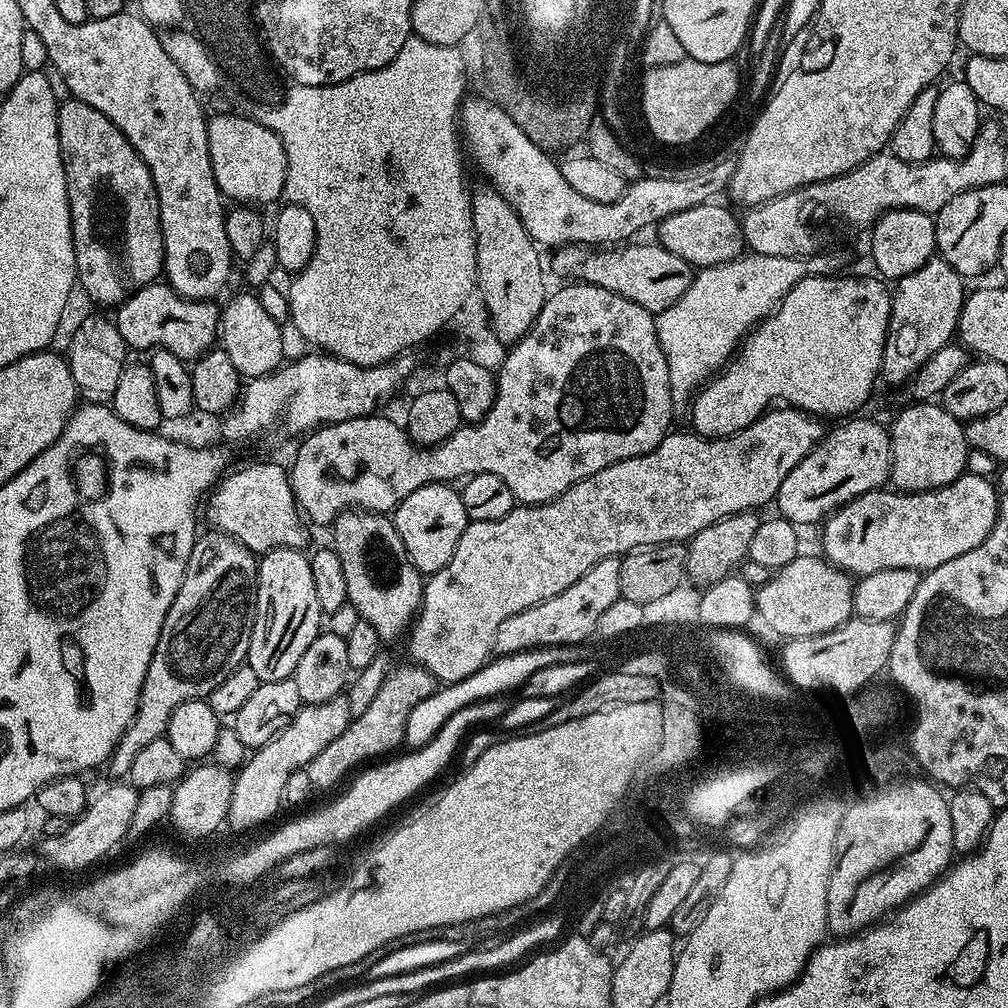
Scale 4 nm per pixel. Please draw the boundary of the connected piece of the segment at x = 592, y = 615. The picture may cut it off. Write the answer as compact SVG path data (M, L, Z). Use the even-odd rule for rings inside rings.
M611 556L605 560L599 560L589 572L582 574L582 578L578 578L578 582L574 582L566 590L562 590L562 594L554 594L554 598L543 600L540 604L530 606L518 614L506 618L506 622L502 622L502 626L498 626L498 630L494 634L493 649L499 655L505 656L511 652L524 652L527 648L555 648L562 644L583 645L585 643L583 640L596 632L596 623L598 618L602 618L602 610L606 610L606 606L614 606L614 602L621 599L619 573L620 560L617 557Z

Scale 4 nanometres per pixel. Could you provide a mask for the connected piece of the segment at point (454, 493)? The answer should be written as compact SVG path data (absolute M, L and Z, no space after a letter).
M448 482L427 484L414 490L396 505L390 519L398 530L398 538L402 540L410 562L421 574L442 570L442 566L450 562L458 546L458 538L462 538L466 526L470 523L459 491Z

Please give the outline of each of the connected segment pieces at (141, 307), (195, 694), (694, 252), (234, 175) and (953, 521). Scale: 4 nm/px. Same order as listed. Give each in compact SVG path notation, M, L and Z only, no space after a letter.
M153 282L128 296L114 314L116 328L129 349L170 350L178 359L191 362L204 355L218 340L220 308L206 300L187 300L173 292L167 282Z
M208 530L197 539L178 594L162 622L134 718L108 759L106 771L112 778L127 777L134 754L167 733L170 714L182 702L207 700L231 672L247 661L257 563L249 548L224 532Z
M720 202L699 204L690 210L670 214L670 218L655 225L655 239L666 250L670 250L670 254L678 254L678 258L682 258L696 270L736 260L746 248L744 229L738 216L716 203Z
M211 115L207 121L207 144L212 173L223 197L236 200L232 202L238 204L264 204L281 197L285 182L285 148L268 127L250 116Z
M963 474L949 485L926 492L864 492L823 521L823 555L828 563L856 578L887 568L909 568L923 574L950 562L950 558L958 558L958 554L966 554L966 550L974 550L974 546L982 543L996 521L997 499L995 483L989 477L969 474Z

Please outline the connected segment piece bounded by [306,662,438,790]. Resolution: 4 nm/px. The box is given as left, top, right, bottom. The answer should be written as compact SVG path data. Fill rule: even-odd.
M405 662L401 668L393 667L382 682L382 686L378 686L378 694L374 694L370 706L366 706L362 714L353 716L342 730L342 734L338 734L338 738L334 738L334 742L330 742L326 750L322 750L308 763L306 774L310 778L313 789L332 788L351 768L359 769L365 762L372 762L395 753L397 751L395 748L399 749L404 743L406 718L410 718L410 710L414 710L414 706L418 706L422 698L435 692L437 687L436 677L431 676L419 664Z

